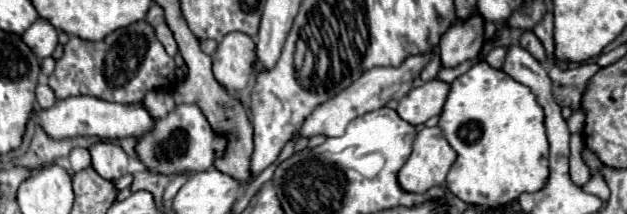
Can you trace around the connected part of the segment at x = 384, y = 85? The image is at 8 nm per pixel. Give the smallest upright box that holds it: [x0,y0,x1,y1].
[297,54,431,138]

